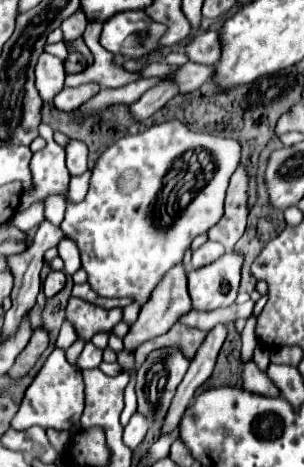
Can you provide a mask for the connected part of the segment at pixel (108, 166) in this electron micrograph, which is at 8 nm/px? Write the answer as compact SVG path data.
M168 120L168 122L162 122L162 124L156 124L152 126L150 130L146 132L140 132L140 134L134 134L134 136L124 136L120 138L116 144L112 144L96 162L96 166L92 168L92 180L90 180L90 190L86 194L86 198L82 202L72 202L68 198L68 186L70 186L70 172L66 168L66 162L64 162L64 148L56 144L54 140L54 130L48 126L48 124L40 124L40 136L48 142L44 150L36 152L32 156L32 162L30 162L30 172L32 172L32 184L30 188L24 192L21 196L21 202L18 211L27 209L30 205L38 202L41 199L45 199L51 195L60 194L66 198L66 216L60 224L62 232L66 238L74 240L78 250L80 250L80 258L82 258L82 268L86 270L88 274L88 284L90 288L98 294L98 296L104 296L104 298L132 298L134 302L138 304L144 304L148 302L150 294L154 292L154 288L160 284L160 280L164 278L164 274L174 268L176 264L182 262L184 258L184 252L188 250L188 246L192 244L192 240L200 234L204 234L210 226L214 226L222 214L224 214L224 196L226 196L226 188L228 188L228 182L230 182L230 176L232 172L238 168L238 160L240 160L240 144L236 140L230 140L230 138L220 138L220 136L214 136L214 134L200 134L200 132L192 132L188 130L182 122L178 120Z

